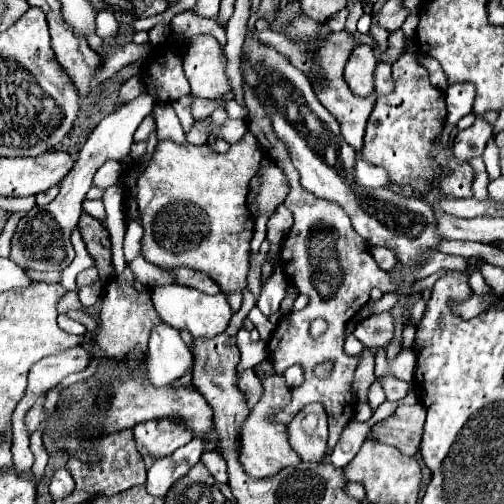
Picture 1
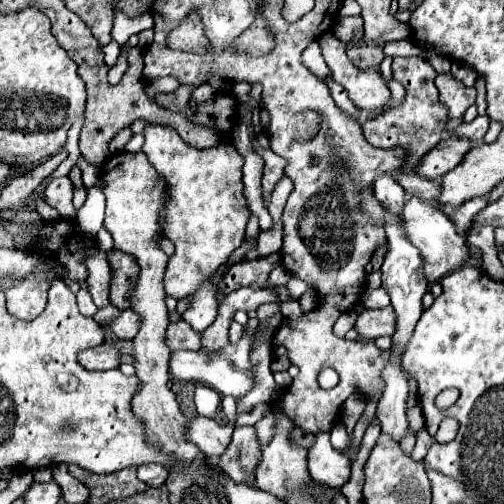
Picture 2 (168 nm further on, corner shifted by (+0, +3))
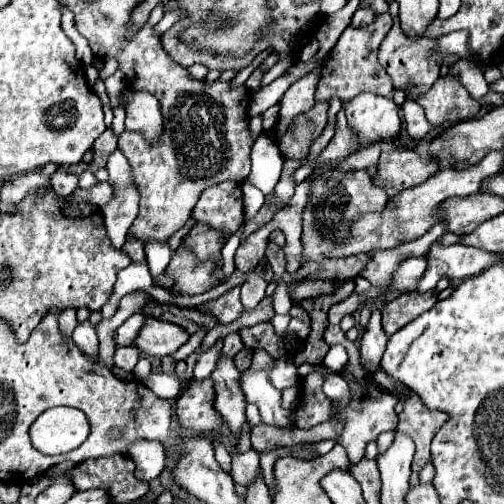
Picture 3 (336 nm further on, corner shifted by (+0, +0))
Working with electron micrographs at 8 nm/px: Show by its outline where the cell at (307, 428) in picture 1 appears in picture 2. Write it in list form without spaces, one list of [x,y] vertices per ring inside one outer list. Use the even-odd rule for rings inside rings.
[[[319,431],[313,437],[315,437],[313,445],[309,447],[311,477],[329,487],[343,487],[349,481],[349,473],[351,473],[349,457],[333,449],[327,431]]]

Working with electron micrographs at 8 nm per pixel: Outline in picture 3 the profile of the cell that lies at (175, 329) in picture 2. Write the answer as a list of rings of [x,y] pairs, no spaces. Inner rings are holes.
[[[145,316],[145,324],[139,330],[133,344],[141,352],[147,352],[151,356],[164,357],[173,354],[187,340],[189,340],[189,334],[181,326]]]

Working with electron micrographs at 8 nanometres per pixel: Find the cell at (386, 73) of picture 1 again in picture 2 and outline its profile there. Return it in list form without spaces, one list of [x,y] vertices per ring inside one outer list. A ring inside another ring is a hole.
[[[389,79],[389,81],[387,81],[387,87],[389,87],[389,91],[391,91],[393,105],[399,105],[399,103],[403,101],[403,97],[405,97],[405,89],[403,89],[403,85],[401,85],[399,81],[395,81],[395,79]]]

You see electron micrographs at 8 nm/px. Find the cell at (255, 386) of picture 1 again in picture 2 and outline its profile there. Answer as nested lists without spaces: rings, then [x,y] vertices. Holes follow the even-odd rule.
[[[269,411],[269,413],[265,413],[263,415],[263,419],[259,421],[259,423],[255,423],[255,435],[257,435],[257,441],[263,445],[263,443],[267,443],[269,439],[271,439],[271,435],[273,435],[273,423],[275,423],[275,417],[273,417],[273,413]]]

